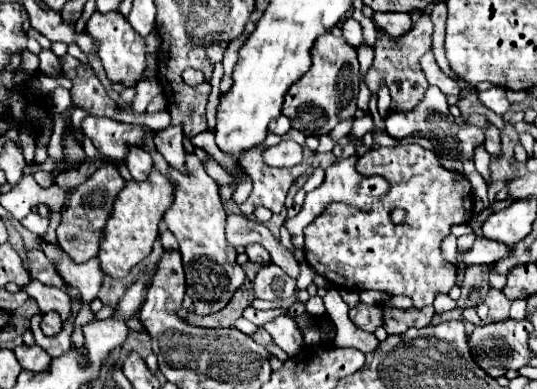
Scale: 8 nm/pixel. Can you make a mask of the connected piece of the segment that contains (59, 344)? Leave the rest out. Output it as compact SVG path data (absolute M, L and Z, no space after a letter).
M72 298L72 315L64 322L62 332L56 334L56 336L50 336L50 338L40 332L38 322L42 320L42 314L38 312L38 314L32 317L30 326L32 326L32 332L34 332L36 344L38 344L40 348L44 348L52 358L58 358L58 356L62 356L66 350L70 350L70 336L72 336L72 332L74 332L74 318L76 318L80 306L82 306L82 300L80 300L80 298Z

